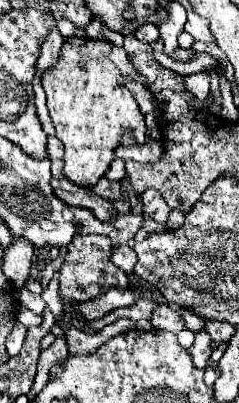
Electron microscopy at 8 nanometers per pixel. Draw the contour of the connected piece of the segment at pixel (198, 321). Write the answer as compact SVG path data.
M168 303L168 305L175 311L179 312L181 317L184 320L186 327L191 330L193 333L196 333L201 330L204 326L204 319L199 316L190 313L188 310L184 310L179 308L178 305L172 305L172 303Z

